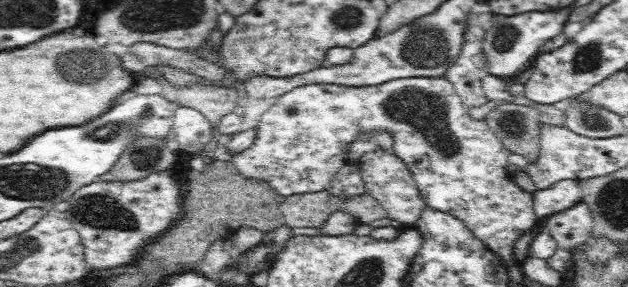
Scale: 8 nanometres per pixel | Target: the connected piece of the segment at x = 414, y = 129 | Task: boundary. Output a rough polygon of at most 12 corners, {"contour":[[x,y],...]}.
{"contour":[[444,77],[301,85],[230,161],[320,192],[389,131],[427,206],[507,267],[539,218]]}

